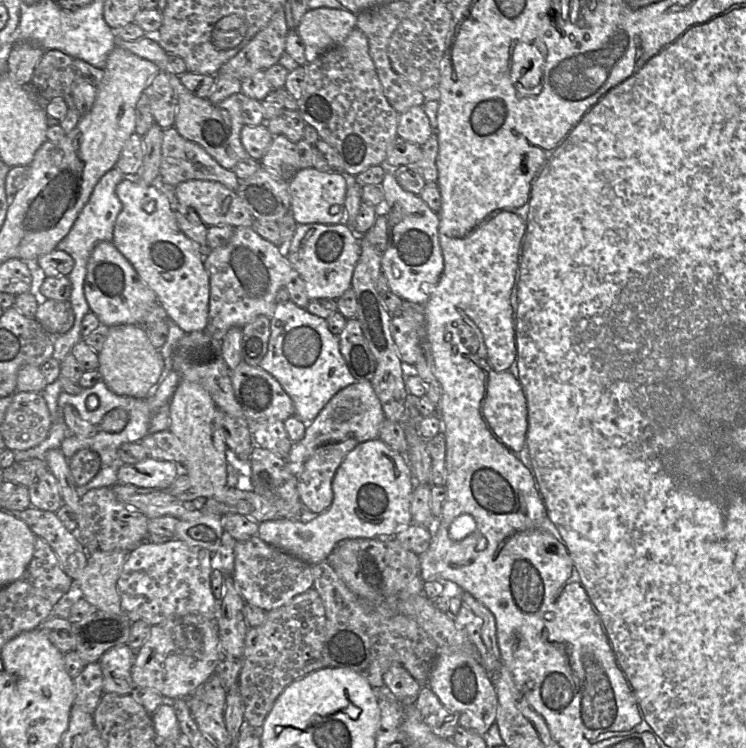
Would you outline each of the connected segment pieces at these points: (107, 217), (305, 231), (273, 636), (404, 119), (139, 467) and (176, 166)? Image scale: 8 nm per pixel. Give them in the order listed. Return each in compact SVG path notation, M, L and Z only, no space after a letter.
M116 167L106 172L95 185L89 200L79 213L68 234L57 244L57 250L68 253L74 260L73 270L67 276L72 286L68 303L75 315L74 325L67 333L54 337L54 352L52 357L60 363L68 354L71 353L73 346L82 339L80 333L82 320L83 317L90 311L84 295L87 263L93 249L98 243L103 241L112 242L115 221L122 209L122 204L115 193L115 189L116 186L123 180L140 182L139 173L125 174Z
M346 223L298 224L295 234L284 247L284 252L292 268L305 282L309 300L337 300L351 288L352 275L361 253L360 236Z
M312 587L286 605L268 611L262 625L249 627L238 682L246 724L262 727L276 699L290 683L323 668L321 653L325 642L325 625L323 602Z
M412 106L399 114L397 135L404 140L422 146L433 133L423 107Z
M147 457L136 464L121 464L117 478L121 484L166 490L181 472L181 466L172 461Z
M175 127L163 130L159 179L166 187L176 187L188 180L219 182L235 192L239 186L239 179L232 170L222 167L199 144L182 137Z

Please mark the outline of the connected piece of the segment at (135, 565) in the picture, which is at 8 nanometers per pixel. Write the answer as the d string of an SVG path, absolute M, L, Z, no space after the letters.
M176 539L162 543L141 542L129 553L118 579L121 607L132 622L142 619L152 626L187 614L199 614L206 618L217 619L220 601L215 598L211 589L213 556L214 554L204 548L191 546Z

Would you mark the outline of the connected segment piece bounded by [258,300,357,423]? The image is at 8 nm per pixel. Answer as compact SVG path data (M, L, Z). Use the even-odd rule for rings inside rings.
M291 300L276 304L274 315L270 319L267 353L258 366L280 383L293 401L294 416L305 423L313 421L338 391L357 381L350 373L345 359L340 353L339 336L329 330L327 320L308 312L306 308L298 307Z

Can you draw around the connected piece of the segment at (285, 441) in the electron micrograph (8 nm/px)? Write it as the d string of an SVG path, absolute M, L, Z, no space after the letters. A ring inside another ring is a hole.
M262 420L252 423L255 445L268 449L283 459L289 455L293 442L290 440L283 421Z

